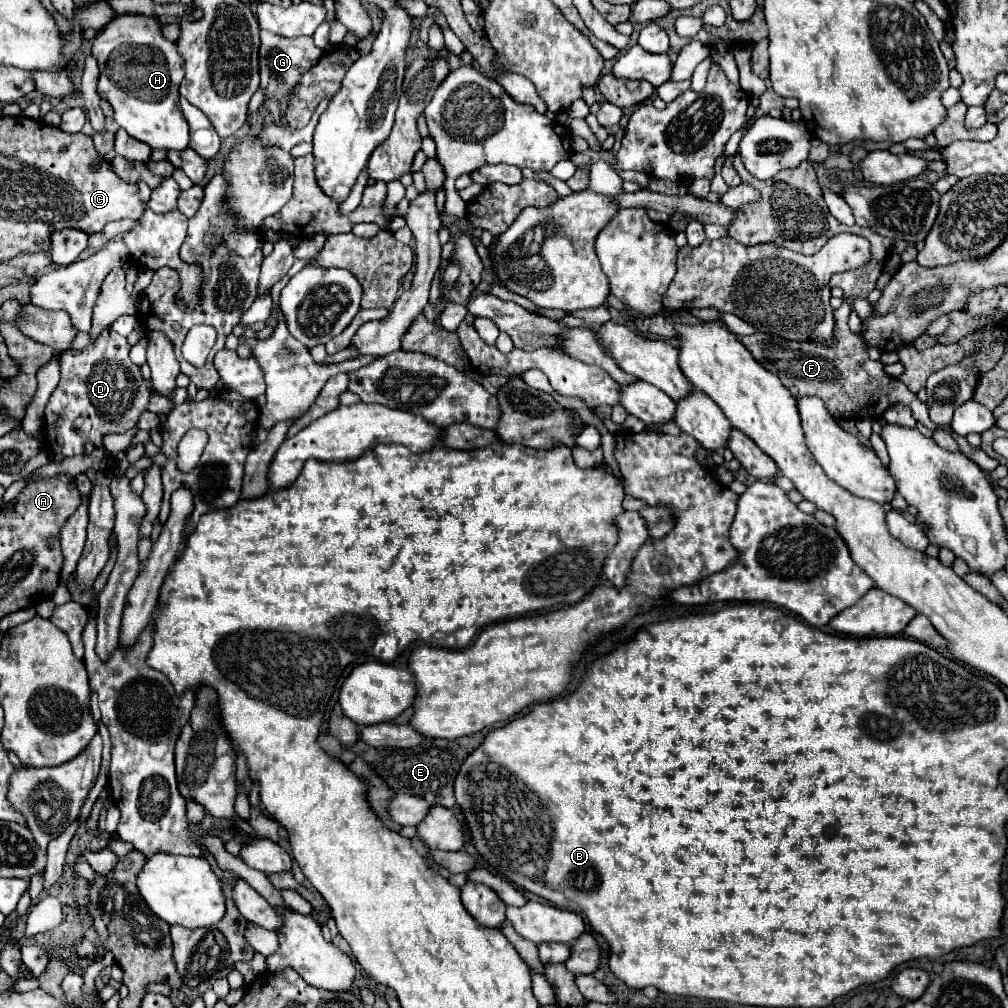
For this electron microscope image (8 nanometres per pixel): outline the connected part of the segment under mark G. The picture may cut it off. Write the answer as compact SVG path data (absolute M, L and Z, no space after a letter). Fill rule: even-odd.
M261 37L261 49L259 49L259 67L261 67L261 87L265 89L267 97L277 97L281 103L281 111L285 111L289 93L297 85L299 77L309 71L309 67L315 65L323 55L321 49L315 47L313 37Z

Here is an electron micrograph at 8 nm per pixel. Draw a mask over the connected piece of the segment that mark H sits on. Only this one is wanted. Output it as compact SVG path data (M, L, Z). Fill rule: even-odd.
M115 17L93 43L99 61L99 95L113 105L115 121L137 141L153 149L183 151L189 147L189 125L179 107L179 85L185 75L177 45L161 35L157 17Z

